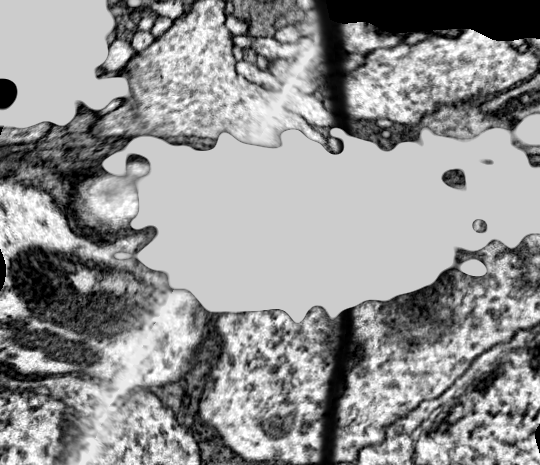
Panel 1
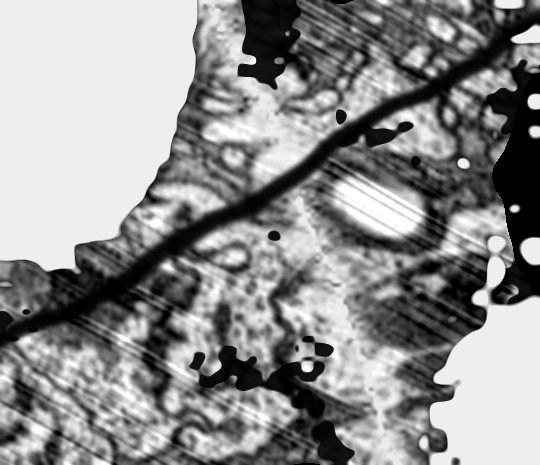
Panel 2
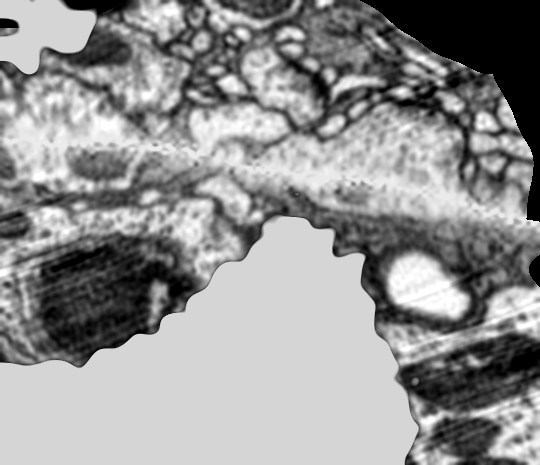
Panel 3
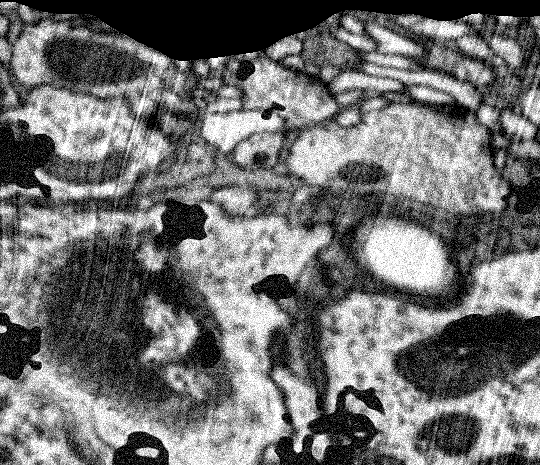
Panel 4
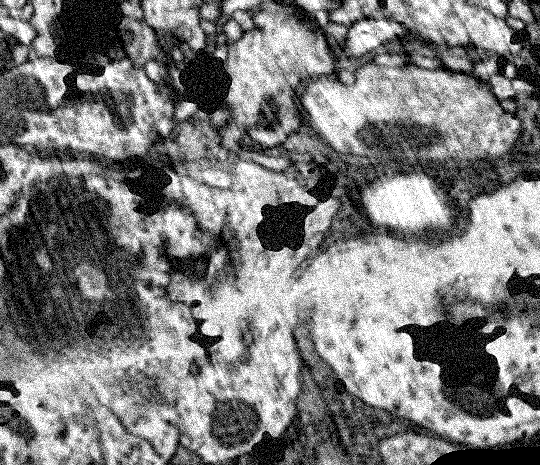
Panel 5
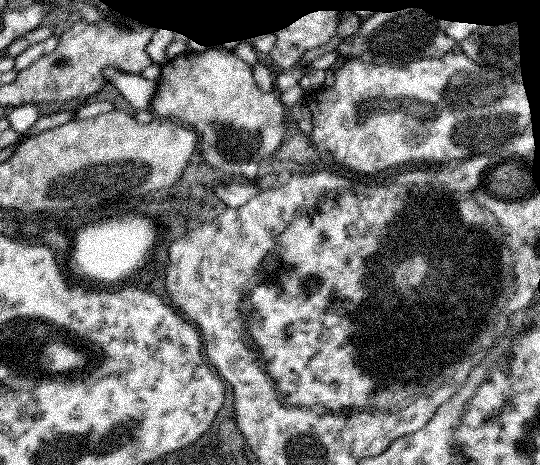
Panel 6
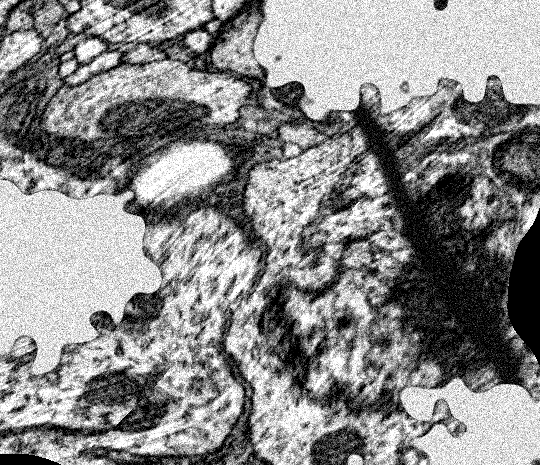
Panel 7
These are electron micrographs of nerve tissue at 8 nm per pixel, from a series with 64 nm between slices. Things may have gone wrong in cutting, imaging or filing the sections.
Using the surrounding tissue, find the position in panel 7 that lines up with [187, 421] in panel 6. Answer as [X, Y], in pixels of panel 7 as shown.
[193, 427]

